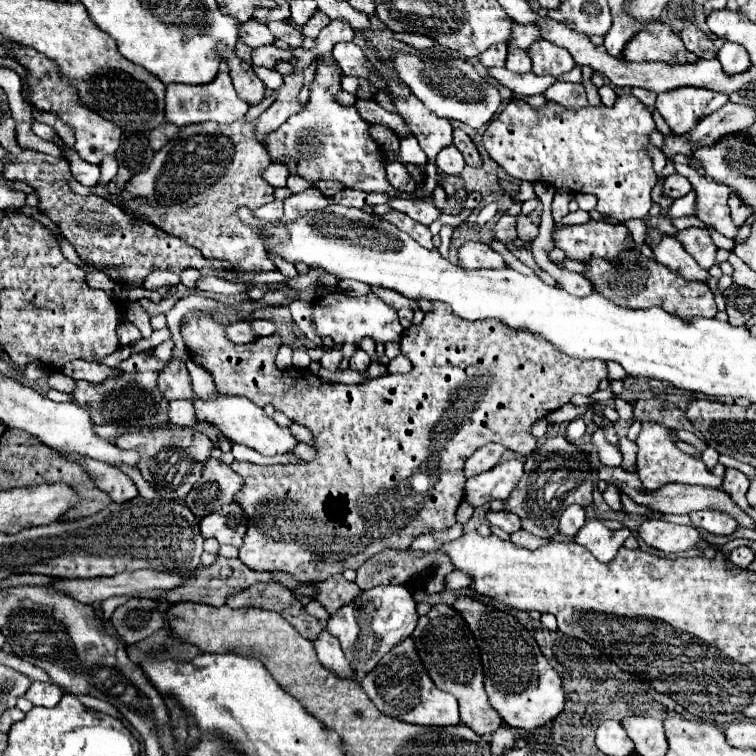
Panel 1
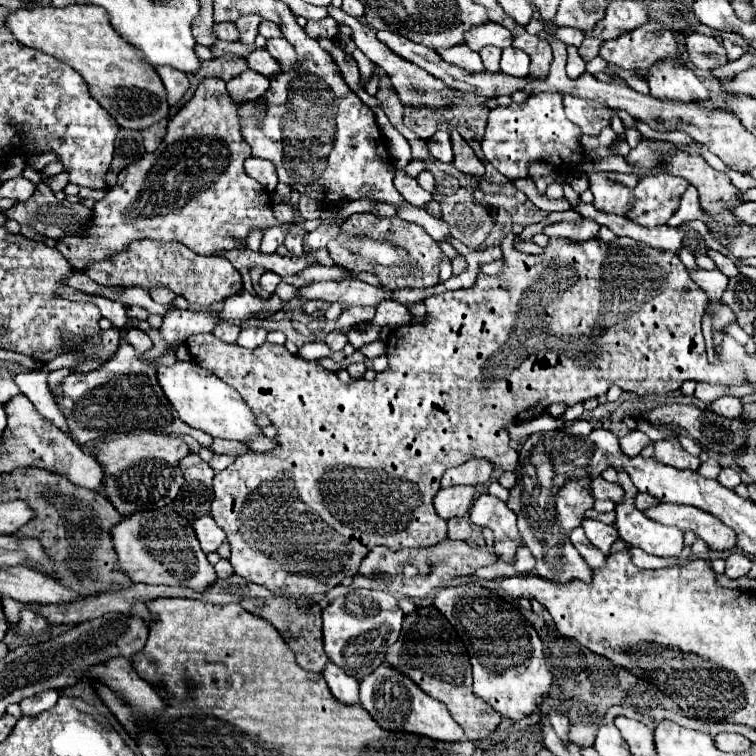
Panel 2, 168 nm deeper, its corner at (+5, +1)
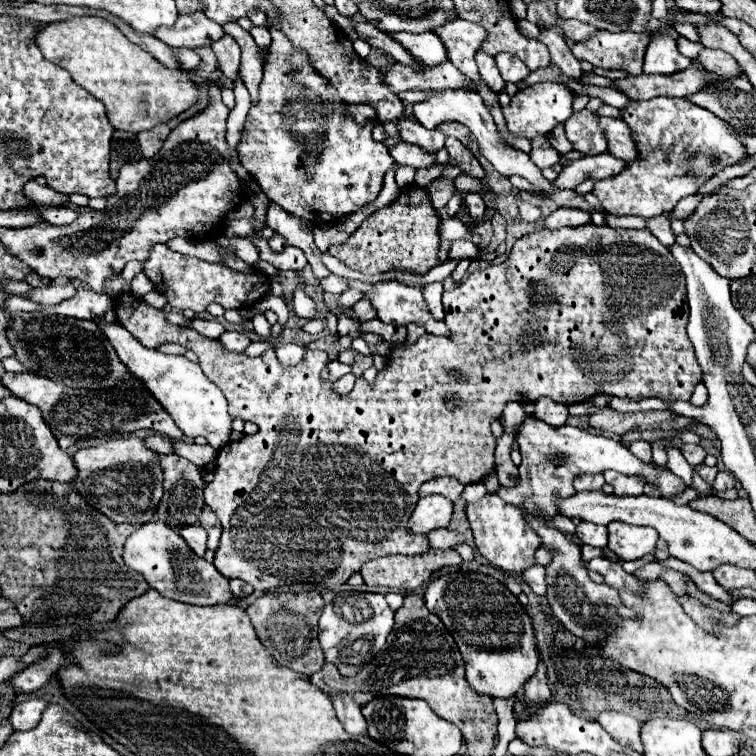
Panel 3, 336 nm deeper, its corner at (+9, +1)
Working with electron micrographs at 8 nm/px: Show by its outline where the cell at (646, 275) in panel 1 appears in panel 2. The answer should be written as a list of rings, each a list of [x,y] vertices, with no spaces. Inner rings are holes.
[[[509,232],[501,242],[504,267],[499,276],[479,274],[473,288],[449,290],[443,294],[429,296],[425,298],[425,306],[427,306],[425,324],[405,324],[405,326],[397,326],[395,330],[391,330],[387,338],[386,351],[389,368],[385,372],[379,372],[373,382],[355,380],[353,384],[343,384],[335,372],[329,372],[315,362],[307,362],[287,352],[285,346],[277,346],[271,342],[265,342],[255,350],[245,350],[239,344],[223,344],[223,340],[215,338],[211,332],[195,334],[187,338],[187,348],[189,348],[193,362],[213,372],[229,386],[233,386],[241,394],[241,398],[253,408],[255,414],[265,412],[271,418],[273,426],[277,426],[279,430],[277,434],[279,446],[275,450],[267,454],[249,452],[245,456],[237,456],[231,466],[227,466],[215,476],[215,484],[213,484],[215,498],[211,504],[211,516],[215,516],[215,522],[227,532],[229,546],[231,546],[229,562],[235,574],[243,576],[249,582],[267,586],[277,596],[301,598],[301,596],[323,594],[329,588],[337,586],[337,582],[325,582],[333,574],[355,576],[361,560],[367,556],[367,552],[373,546],[387,546],[391,550],[403,550],[403,548],[425,548],[425,546],[443,542],[447,538],[447,520],[437,516],[433,498],[441,488],[441,476],[445,474],[445,470],[449,470],[451,466],[463,464],[471,456],[483,456],[491,460],[495,466],[501,466],[501,468],[495,468],[495,474],[505,472],[505,470],[515,470],[517,452],[507,446],[509,432],[505,430],[505,424],[525,422],[535,416],[541,416],[553,402],[563,402],[567,406],[573,406],[577,402],[585,402],[587,398],[605,394],[611,384],[617,384],[625,392],[635,392],[643,396],[643,394],[663,394],[663,392],[679,390],[685,380],[728,386],[740,386],[746,383],[743,365],[734,362],[724,363],[724,368],[719,368],[719,366],[709,364],[705,340],[701,334],[701,318],[707,308],[707,294],[691,280],[689,270],[683,266],[679,256],[675,256],[673,252],[659,252],[631,238],[619,238],[617,242],[609,242],[609,244],[601,240],[589,240],[587,244],[567,244],[567,240],[551,240],[549,246],[545,248],[545,254],[535,256],[535,254],[523,254],[514,249],[515,238],[517,234]],[[581,336],[591,336],[593,340],[593,342],[583,340],[583,348],[589,348],[589,352],[601,352],[601,354],[599,356],[571,356],[573,346]]]

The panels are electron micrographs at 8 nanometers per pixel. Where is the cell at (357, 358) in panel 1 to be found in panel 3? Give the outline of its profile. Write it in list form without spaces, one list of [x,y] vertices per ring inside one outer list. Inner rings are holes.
[[[345,374],[343,378],[339,378],[339,380],[331,386],[331,390],[333,390],[337,396],[345,396],[345,394],[353,388],[353,384],[355,384],[355,376],[353,376],[353,374]]]

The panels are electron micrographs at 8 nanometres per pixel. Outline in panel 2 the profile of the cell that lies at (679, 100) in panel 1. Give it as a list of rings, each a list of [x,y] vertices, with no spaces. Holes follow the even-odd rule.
[[[679,58],[681,64],[667,64],[667,60],[655,64],[655,72],[651,72],[651,76],[647,76],[649,88],[651,88],[651,96],[661,98],[661,100],[679,100],[679,102],[693,102],[693,100],[707,100],[709,98],[709,90],[703,86],[703,82],[693,74],[693,70],[689,70],[687,66],[683,66],[683,60]]]

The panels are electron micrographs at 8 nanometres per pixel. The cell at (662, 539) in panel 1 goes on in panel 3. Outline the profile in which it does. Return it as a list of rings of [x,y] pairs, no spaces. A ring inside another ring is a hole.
[[[611,522],[609,530],[609,548],[621,560],[639,560],[655,550],[655,542],[659,538],[655,528],[633,526],[623,522]]]

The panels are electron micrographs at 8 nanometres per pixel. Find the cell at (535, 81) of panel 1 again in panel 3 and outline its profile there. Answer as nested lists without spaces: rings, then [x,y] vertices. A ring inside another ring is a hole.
[[[395,32],[395,34],[391,34],[391,38],[395,38],[399,44],[403,44],[403,48],[407,52],[411,52],[411,56],[415,60],[419,60],[427,66],[443,64],[443,60],[447,60],[443,42],[433,32],[423,32],[423,34]]]

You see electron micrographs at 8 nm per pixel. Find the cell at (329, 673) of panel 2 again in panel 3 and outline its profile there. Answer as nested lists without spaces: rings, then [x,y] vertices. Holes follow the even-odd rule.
[[[343,694],[335,696],[333,706],[335,706],[339,722],[343,724],[343,728],[351,736],[363,736],[363,734],[367,734],[367,722],[363,720],[361,708],[351,700],[351,696],[343,696]]]

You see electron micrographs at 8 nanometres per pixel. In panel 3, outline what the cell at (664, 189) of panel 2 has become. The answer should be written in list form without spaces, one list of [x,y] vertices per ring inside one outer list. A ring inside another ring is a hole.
[[[661,96],[647,102],[629,102],[621,110],[621,120],[631,128],[639,157],[627,162],[617,176],[595,182],[591,190],[603,208],[615,216],[653,218],[671,212],[681,198],[699,192],[709,178],[747,156],[741,134],[729,122],[685,98]],[[699,150],[703,150],[703,158],[696,156]]]

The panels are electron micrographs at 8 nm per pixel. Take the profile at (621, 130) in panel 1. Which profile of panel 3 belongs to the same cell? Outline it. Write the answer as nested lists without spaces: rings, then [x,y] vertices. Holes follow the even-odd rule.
[[[539,82],[533,86],[525,86],[515,96],[511,96],[509,106],[503,108],[507,128],[509,132],[517,136],[525,136],[529,140],[539,134],[549,134],[555,126],[567,122],[567,118],[573,114],[573,99],[574,95],[571,90],[559,82]]]

